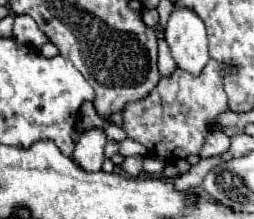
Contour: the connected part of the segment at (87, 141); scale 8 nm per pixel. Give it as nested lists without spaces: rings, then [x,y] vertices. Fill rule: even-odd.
[[[92,127],[80,135],[72,159],[86,171],[98,171],[106,159],[104,157],[106,143],[108,143],[108,137],[104,135],[104,131]]]

